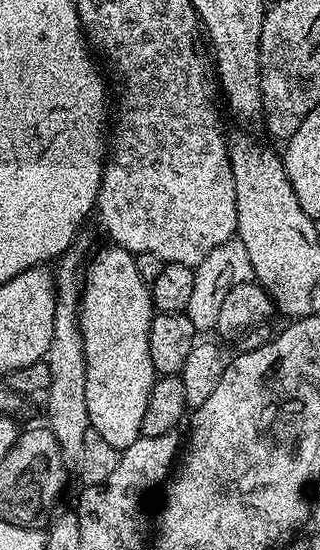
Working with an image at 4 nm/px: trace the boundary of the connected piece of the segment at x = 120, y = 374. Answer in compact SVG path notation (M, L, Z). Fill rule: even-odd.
M108 244L105 250L97 252L92 264L89 268L87 265L82 276L82 293L78 313L80 315L80 331L84 340L84 355L86 356L86 412L88 413L88 425L91 430L98 432L98 436L102 436L102 440L106 440L106 444L110 444L110 448L122 451L130 448L130 444L134 444L134 440L142 437L140 432L142 415L146 413L146 400L150 400L150 388L155 384L158 377L154 364L150 360L150 324L154 313L152 292L149 283L144 282L142 276L138 276L138 264L136 263L135 254L115 244Z

